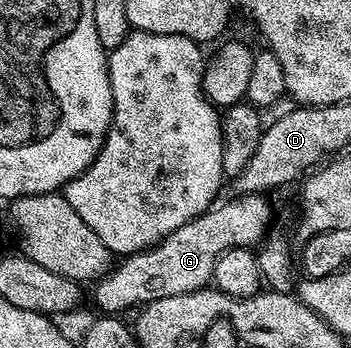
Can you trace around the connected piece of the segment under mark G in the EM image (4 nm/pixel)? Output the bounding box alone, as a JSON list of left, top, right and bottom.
[95,193,273,315]

